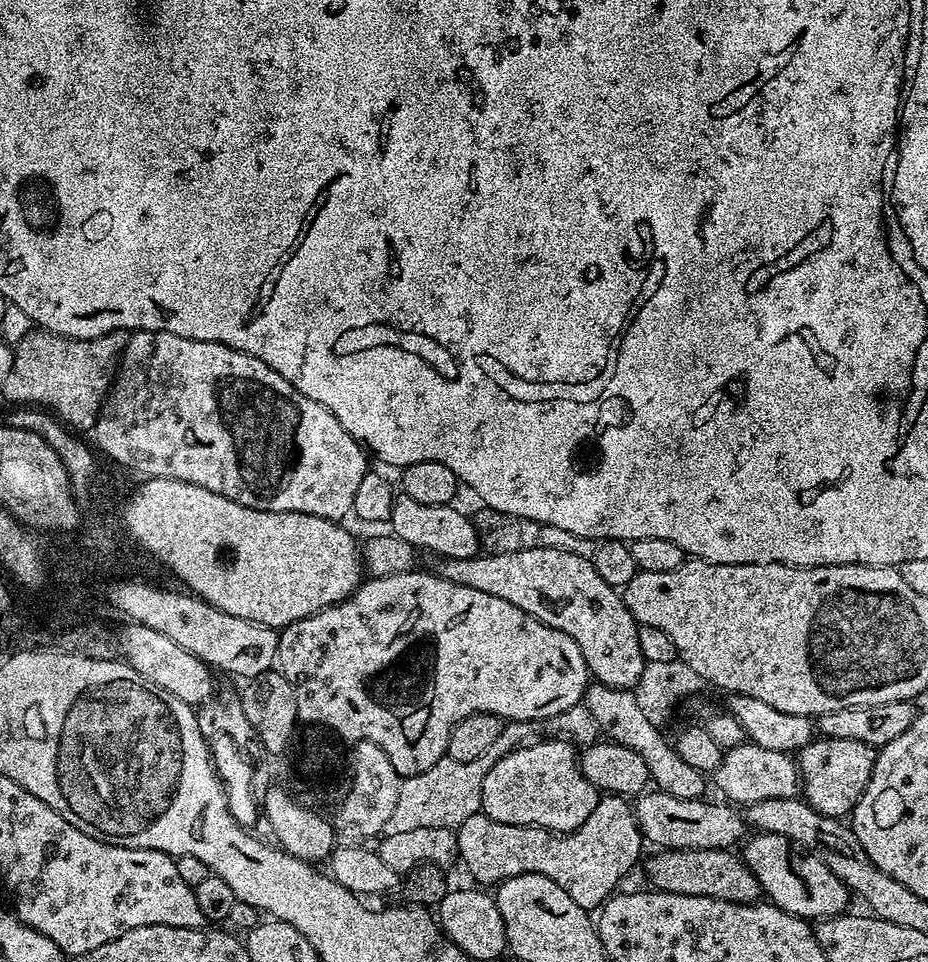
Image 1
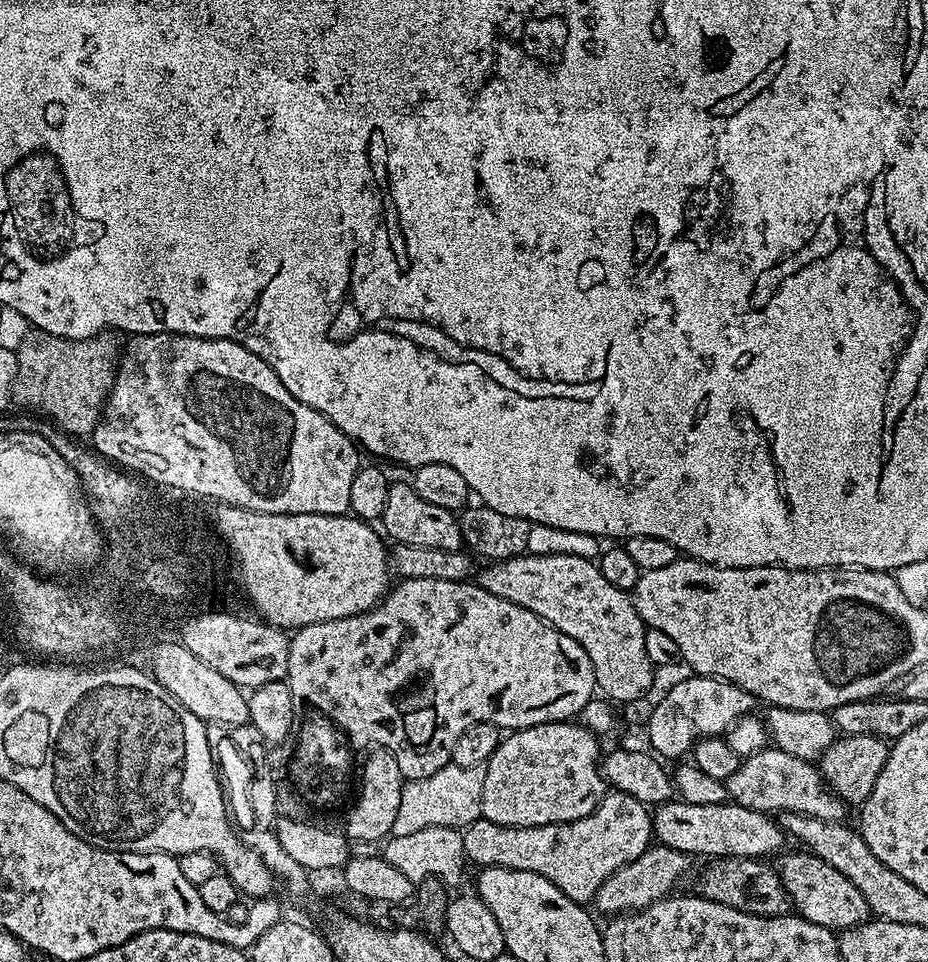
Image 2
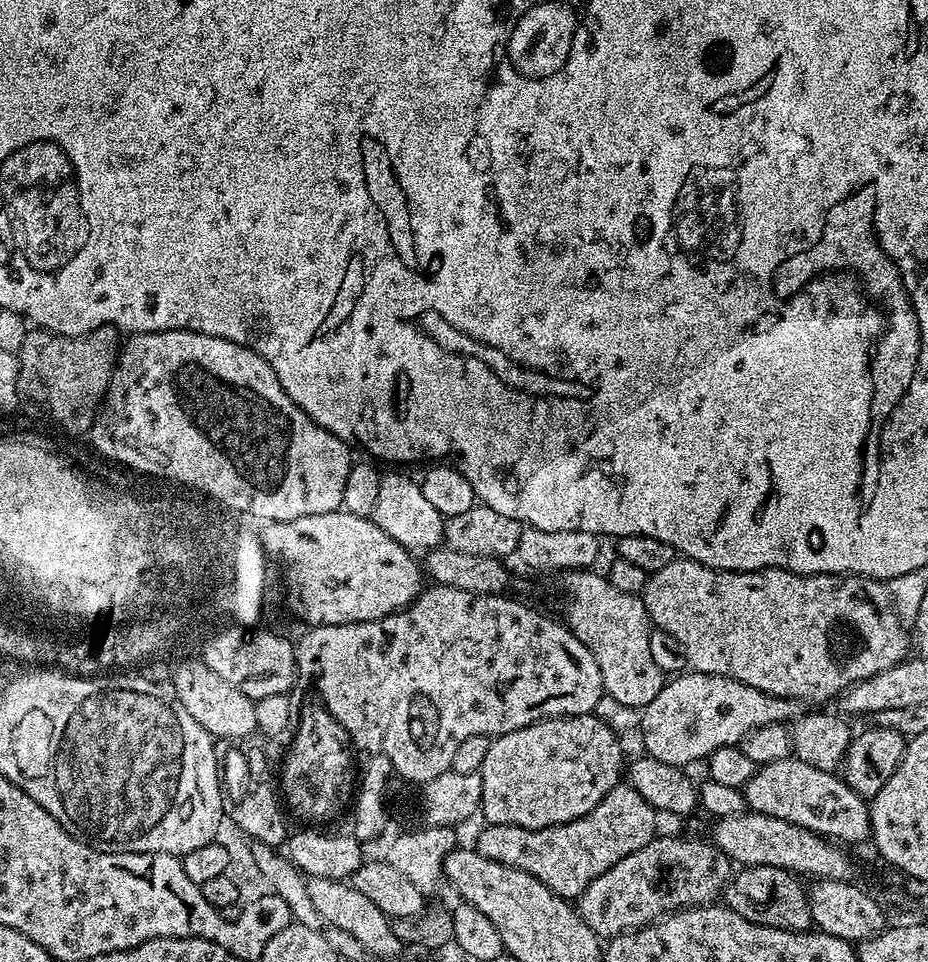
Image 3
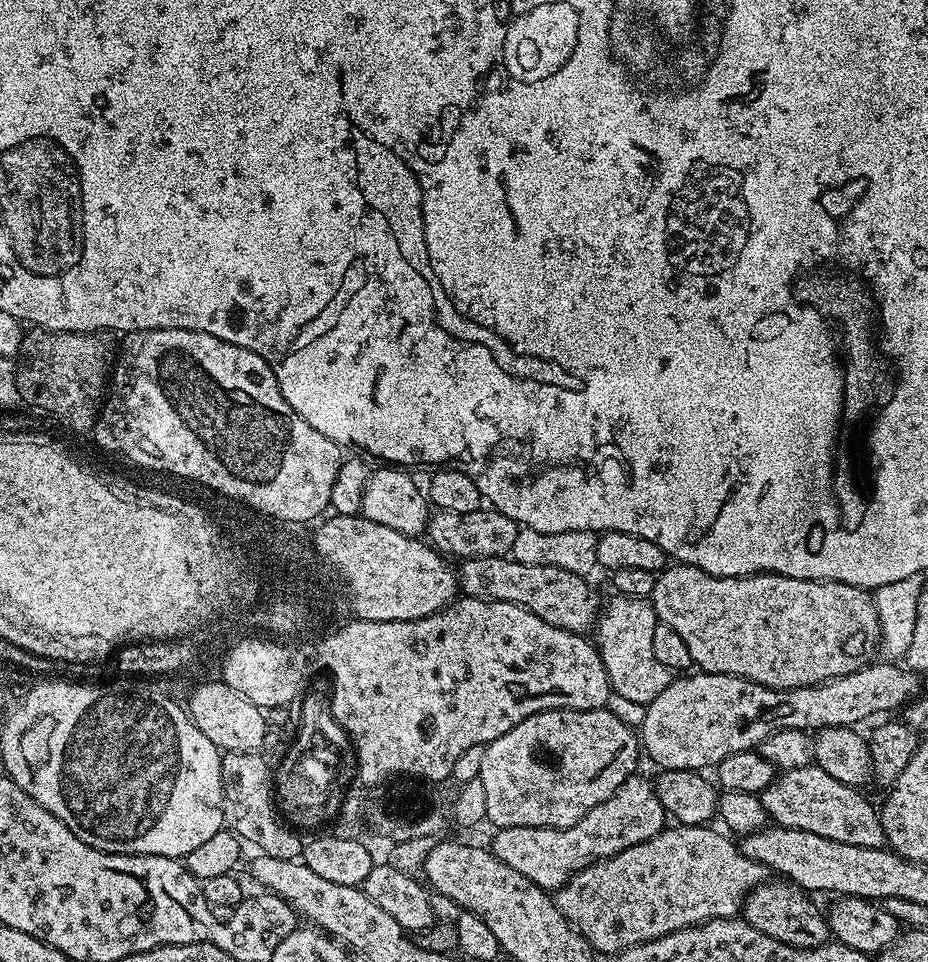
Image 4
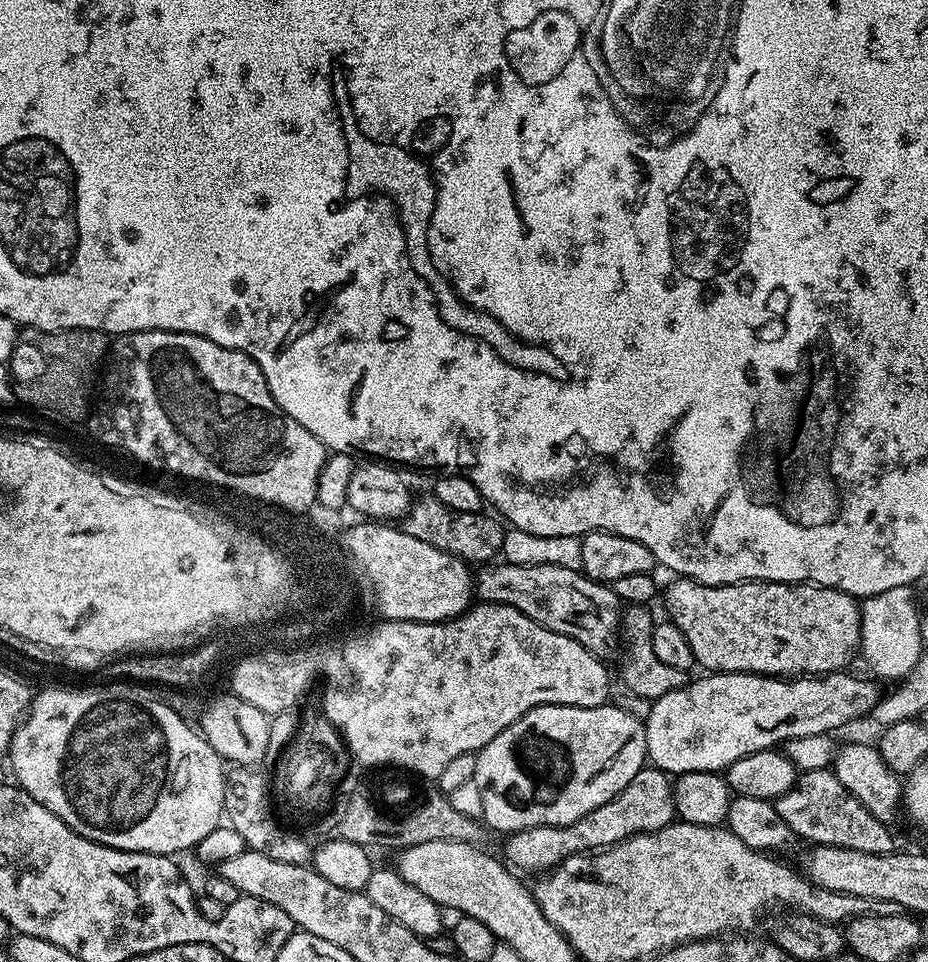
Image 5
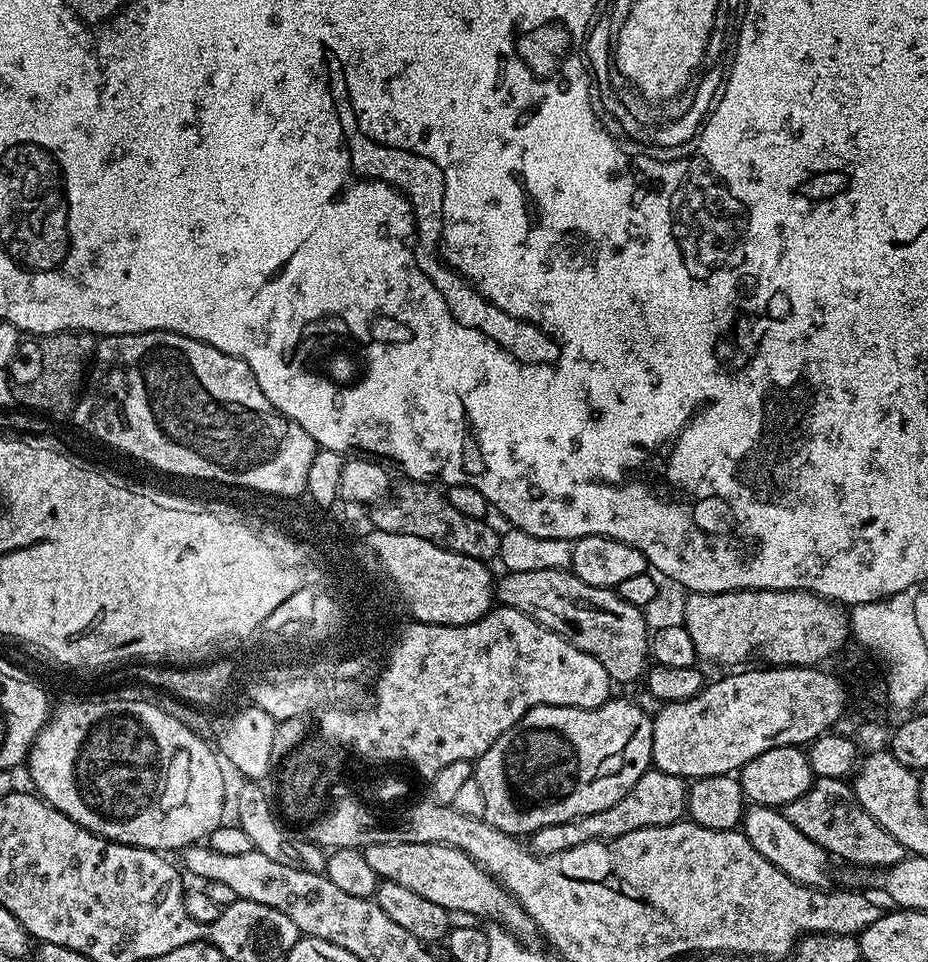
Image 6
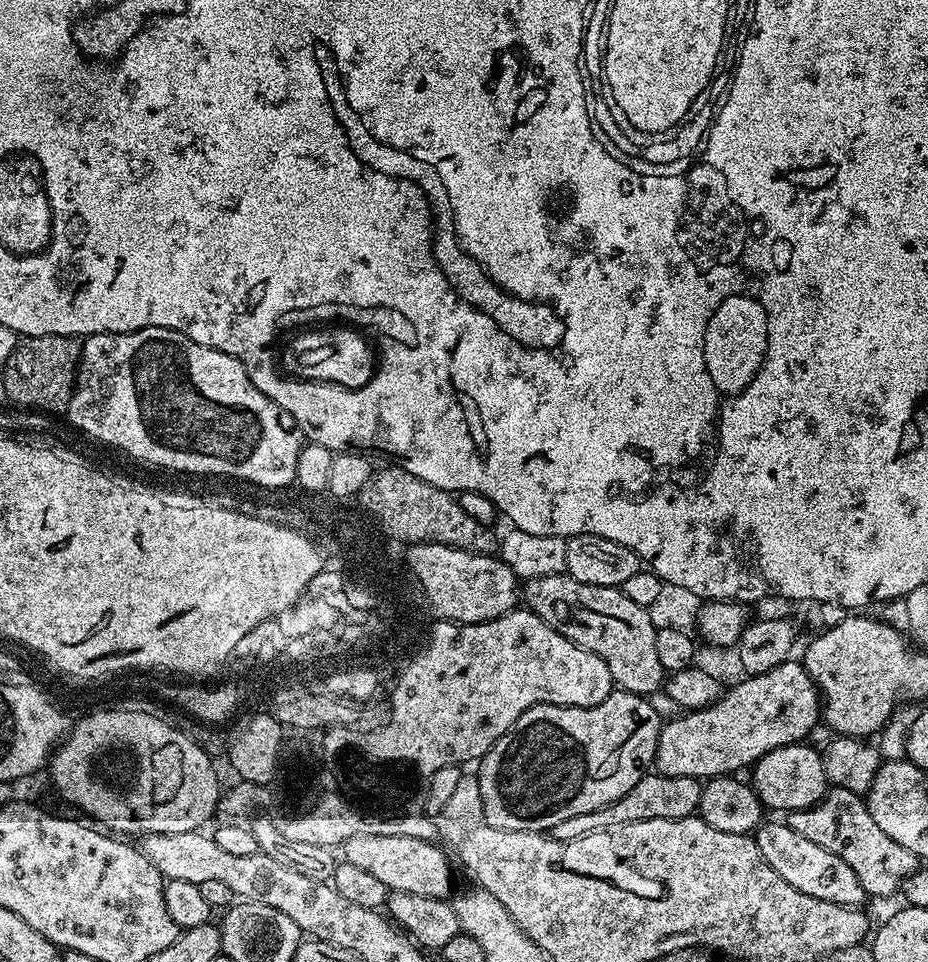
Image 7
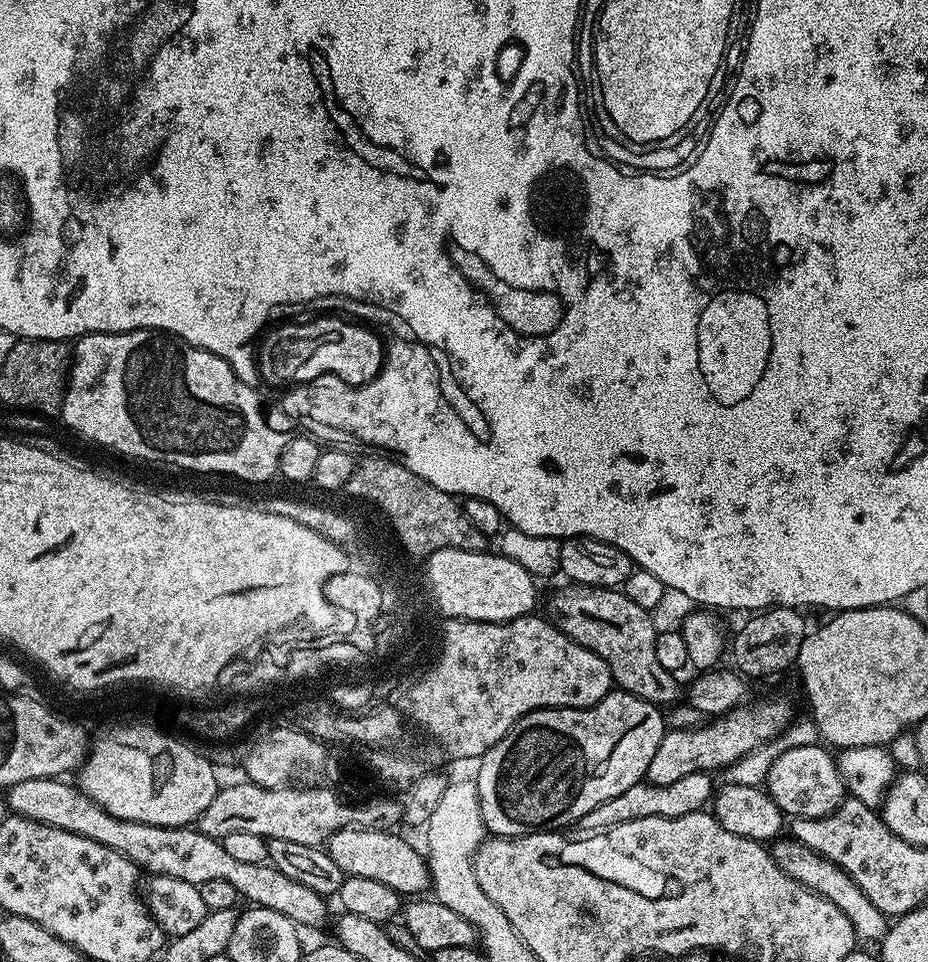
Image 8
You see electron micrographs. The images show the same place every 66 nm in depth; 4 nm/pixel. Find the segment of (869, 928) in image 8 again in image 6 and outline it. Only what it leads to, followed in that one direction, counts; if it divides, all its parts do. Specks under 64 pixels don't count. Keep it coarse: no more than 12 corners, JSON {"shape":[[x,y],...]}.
{"shape":[[749,803],[744,837],[796,884],[833,887],[828,853],[781,809]]}

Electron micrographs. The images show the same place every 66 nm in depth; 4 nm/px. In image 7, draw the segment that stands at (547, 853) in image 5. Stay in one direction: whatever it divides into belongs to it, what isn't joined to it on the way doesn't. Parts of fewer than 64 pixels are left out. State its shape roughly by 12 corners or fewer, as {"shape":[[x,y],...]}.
{"shape":[[645,774],[618,802],[550,830],[577,840],[700,806],[694,776]]}

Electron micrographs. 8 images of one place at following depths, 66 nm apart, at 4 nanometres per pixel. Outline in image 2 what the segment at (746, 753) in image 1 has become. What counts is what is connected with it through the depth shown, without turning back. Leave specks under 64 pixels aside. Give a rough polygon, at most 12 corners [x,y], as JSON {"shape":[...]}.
{"shape":[[769,746],[726,781],[728,800],[841,823],[811,760]]}

